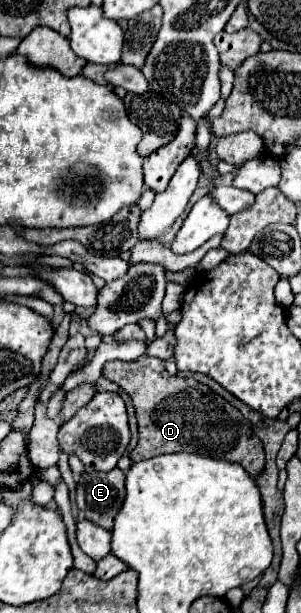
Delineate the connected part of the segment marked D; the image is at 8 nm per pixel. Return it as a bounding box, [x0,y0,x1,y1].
[103,356,265,480]

